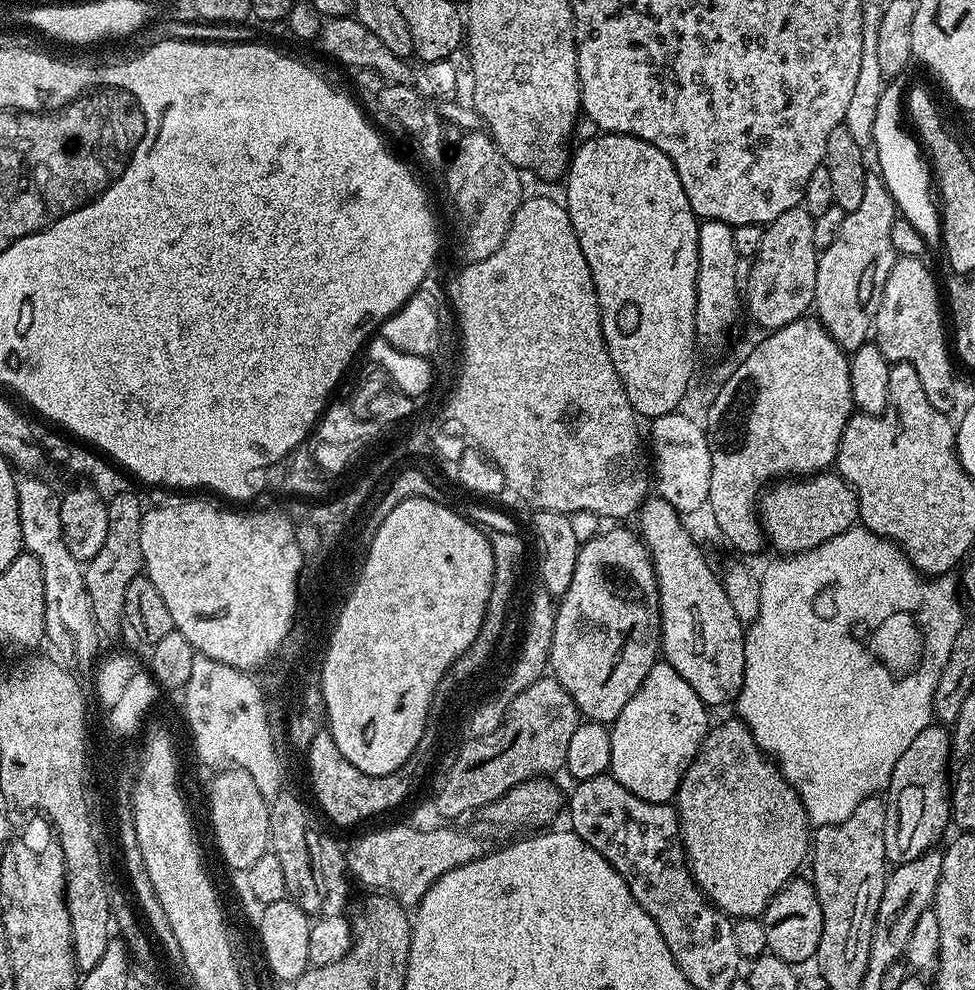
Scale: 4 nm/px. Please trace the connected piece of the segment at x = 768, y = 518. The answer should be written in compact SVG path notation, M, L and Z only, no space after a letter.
M825 470L807 478L781 478L775 481L763 493L758 504L758 515L767 543L769 540L777 548L777 553L795 554L814 550L814 546L822 546L822 542L838 538L838 534L857 523L860 507L855 488L835 471Z

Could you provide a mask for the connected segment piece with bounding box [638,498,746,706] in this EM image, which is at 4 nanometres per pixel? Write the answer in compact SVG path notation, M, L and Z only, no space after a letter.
M668 498L645 499L640 505L638 535L652 556L660 591L660 646L663 659L698 694L706 706L731 705L742 690L746 670L746 626L734 614L721 577L704 561L704 552L680 521Z

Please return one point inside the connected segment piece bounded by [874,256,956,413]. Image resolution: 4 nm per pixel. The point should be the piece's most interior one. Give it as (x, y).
(909, 329)

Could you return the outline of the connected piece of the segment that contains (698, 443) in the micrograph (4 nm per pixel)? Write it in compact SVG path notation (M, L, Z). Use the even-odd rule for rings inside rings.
M677 410L668 415L655 417L651 424L652 452L650 448L650 456L655 478L654 484L655 487L657 484L659 490L657 493L662 496L675 496L674 494L700 494L700 496L706 496L710 490L710 473L713 469L710 463L712 447L708 441L707 431L701 426L701 423L695 418L682 415Z

